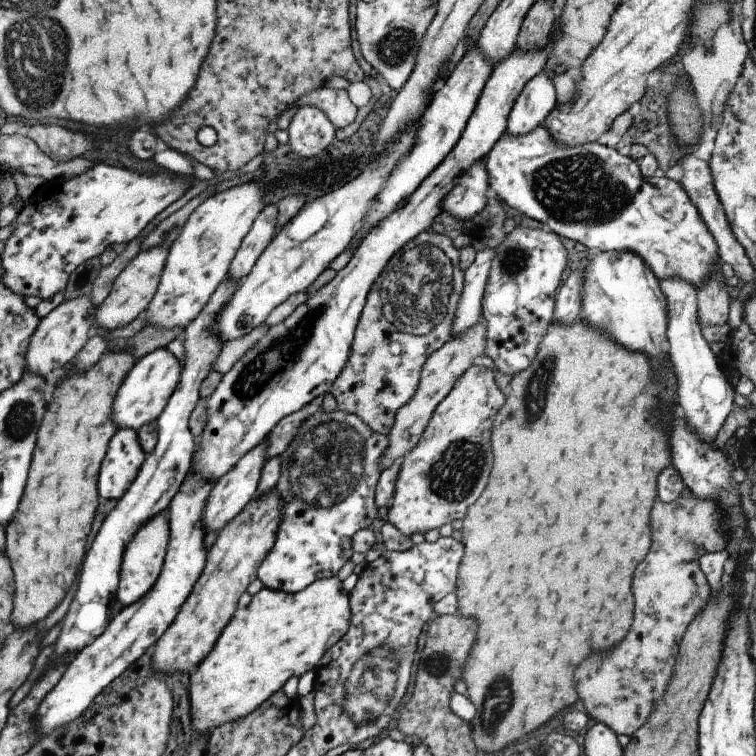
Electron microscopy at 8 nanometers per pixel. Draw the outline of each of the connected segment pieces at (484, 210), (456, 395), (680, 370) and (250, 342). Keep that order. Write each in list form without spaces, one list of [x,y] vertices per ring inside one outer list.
[[[487,194],[486,204],[473,216],[460,219],[450,212],[441,211],[429,230],[438,235],[445,235],[455,245],[457,250],[470,246],[475,252],[481,249],[496,247],[504,237],[501,205],[496,196]]]
[[[472,364],[454,380],[451,390],[433,409],[419,442],[401,459],[399,470],[396,472],[391,506],[386,516],[401,534],[409,537],[419,532],[423,535],[431,528],[439,528],[453,520],[461,520],[465,516],[467,506],[471,506],[479,498],[479,494],[485,488],[487,474],[491,470],[489,428],[504,400],[503,394],[493,381],[491,370],[480,364]]]
[[[661,279],[658,283],[666,300],[666,350],[676,378],[676,406],[681,419],[704,441],[713,444],[725,416],[733,408],[734,390],[719,368],[716,356],[711,353],[709,343],[701,334],[696,315],[695,288],[681,279]]]
[[[261,323],[245,334],[245,336],[225,341],[220,348],[217,358],[212,364],[212,370],[220,372],[224,375],[231,367],[249,350],[263,335],[269,330],[270,327]]]

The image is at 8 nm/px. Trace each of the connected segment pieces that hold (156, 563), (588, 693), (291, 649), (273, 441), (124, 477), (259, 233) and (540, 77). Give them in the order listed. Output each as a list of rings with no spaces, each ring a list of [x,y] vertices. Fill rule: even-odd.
[[[163,510],[151,516],[143,524],[140,524],[139,528],[136,528],[136,531],[127,541],[121,555],[119,580],[116,590],[117,602],[121,606],[124,607],[129,606],[131,603],[136,603],[153,586],[163,564],[168,534],[168,517],[165,510]]]
[[[693,496],[688,499],[677,497],[667,504],[655,500],[649,512],[649,524],[651,524],[651,548],[643,558],[643,562],[635,568],[631,580],[631,594],[635,598],[635,616],[631,620],[631,628],[627,636],[615,650],[603,656],[585,658],[575,670],[577,696],[583,702],[589,721],[605,724],[616,735],[631,736],[645,723],[654,704],[666,689],[673,662],[677,658],[678,646],[687,625],[708,603],[710,588],[698,565],[700,556],[697,554],[697,548],[703,548],[706,553],[721,552],[729,542],[722,534],[716,503],[709,499],[703,500]]]
[[[327,577],[317,579],[308,584],[302,591],[295,594],[289,594],[283,591],[269,590],[262,587],[257,593],[251,596],[249,603],[244,608],[236,608],[228,623],[223,627],[223,630],[219,633],[219,636],[215,639],[214,647],[207,653],[207,656],[200,660],[200,663],[196,666],[195,670],[187,676],[187,690],[188,690],[188,704],[189,704],[189,718],[194,734],[191,735],[191,740],[197,738],[199,735],[209,734],[211,729],[243,718],[246,714],[253,712],[266,698],[269,698],[275,691],[278,691],[283,683],[290,676],[301,676],[304,672],[311,668],[315,668],[323,653],[332,644],[335,644],[336,640],[348,629],[350,619],[350,604],[348,603],[348,592],[344,591],[341,587],[341,581],[337,577]]]
[[[325,395],[316,396],[313,400],[304,404],[299,410],[278,420],[278,423],[275,424],[269,434],[267,434],[268,449],[266,455],[268,458],[282,455],[283,452],[285,452],[287,445],[297,434],[298,426],[301,425],[306,418],[309,418],[320,410],[324,396]]]
[[[117,429],[109,439],[97,474],[97,492],[101,501],[120,499],[144,459],[144,452],[133,429]]]
[[[266,204],[255,217],[252,227],[243,237],[233,260],[228,266],[226,278],[228,281],[237,281],[243,278],[255,264],[255,260],[265,250],[277,231],[277,205]]]
[[[543,72],[528,80],[515,98],[506,120],[509,134],[528,133],[555,105],[554,86]]]

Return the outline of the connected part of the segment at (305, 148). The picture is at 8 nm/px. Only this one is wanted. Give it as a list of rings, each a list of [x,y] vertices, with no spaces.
[[[298,106],[287,127],[287,143],[295,155],[307,158],[319,154],[333,140],[335,131],[320,108]]]

